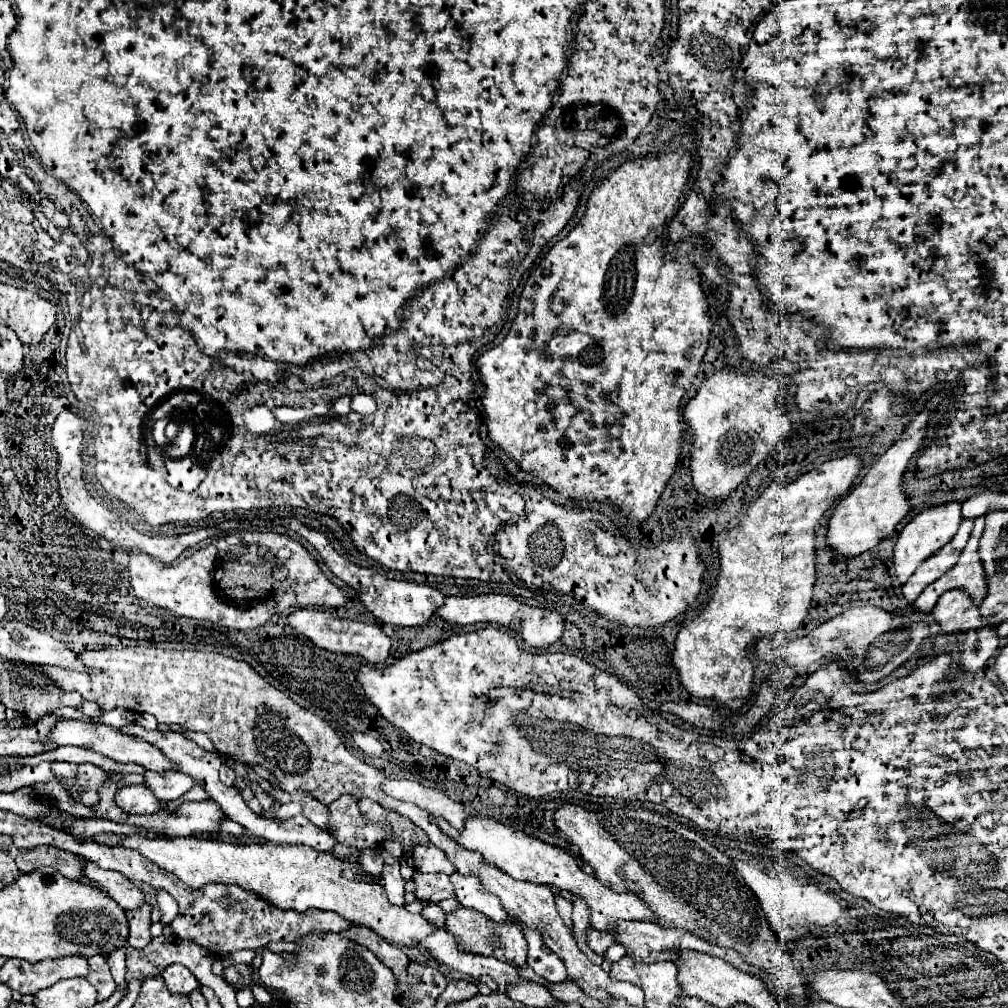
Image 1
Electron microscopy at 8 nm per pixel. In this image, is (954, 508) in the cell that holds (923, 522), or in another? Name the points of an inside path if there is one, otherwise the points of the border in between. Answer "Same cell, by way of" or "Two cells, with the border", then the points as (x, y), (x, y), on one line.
Same cell, by way of (939, 516)

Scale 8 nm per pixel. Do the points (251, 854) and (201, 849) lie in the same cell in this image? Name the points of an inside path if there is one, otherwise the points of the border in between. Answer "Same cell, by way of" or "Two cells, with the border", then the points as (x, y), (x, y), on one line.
Same cell, by way of (225, 864)

